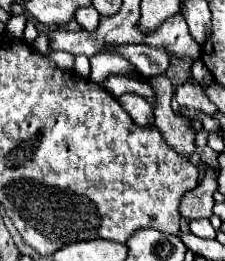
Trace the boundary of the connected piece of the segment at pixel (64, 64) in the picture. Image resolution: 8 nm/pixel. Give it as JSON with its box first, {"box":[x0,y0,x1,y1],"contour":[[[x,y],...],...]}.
{"box":[46,52,74,70],"contour":[[[48,52],[46,58],[52,60],[56,66],[60,66],[60,70],[72,70],[74,68],[74,54],[68,54],[68,52]]]}

